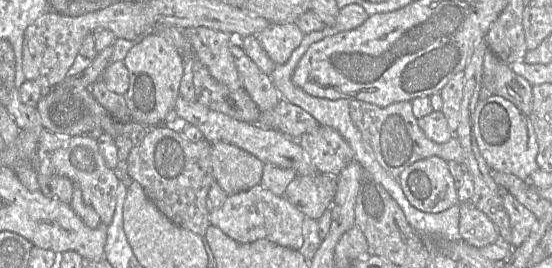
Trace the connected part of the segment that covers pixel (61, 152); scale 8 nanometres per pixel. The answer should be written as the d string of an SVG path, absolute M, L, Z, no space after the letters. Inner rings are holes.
M42 129L36 149L36 171L44 175L69 178L80 188L84 202L97 212L100 222L109 226L115 211L119 180L115 172L106 166L94 135L59 136Z

